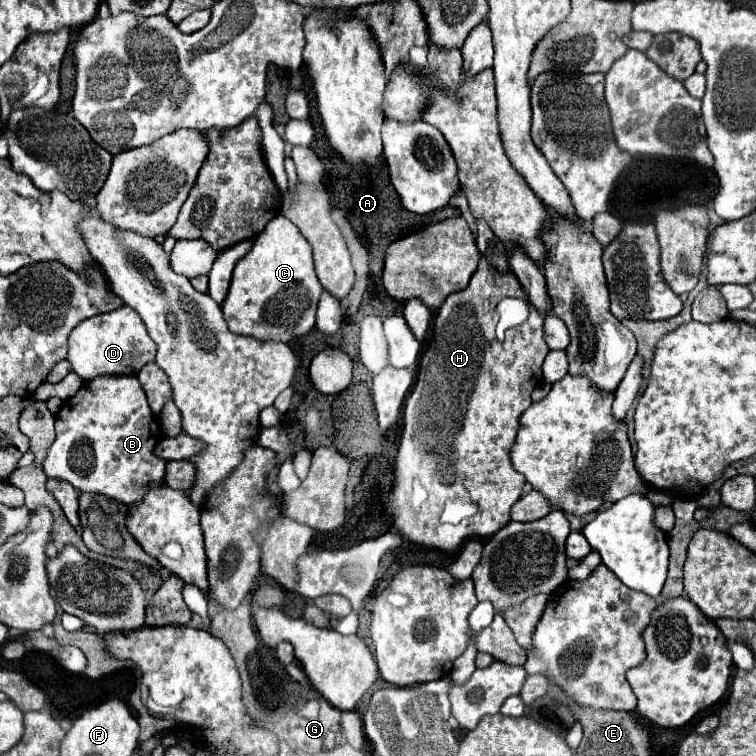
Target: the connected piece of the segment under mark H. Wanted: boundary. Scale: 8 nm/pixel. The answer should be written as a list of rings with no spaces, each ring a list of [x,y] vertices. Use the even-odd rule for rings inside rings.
[[[480,258],[478,270],[472,274],[470,284],[464,290],[460,290],[456,294],[450,294],[444,300],[444,304],[440,306],[438,316],[434,320],[434,338],[440,338],[440,340],[434,340],[430,344],[430,348],[424,352],[424,356],[420,360],[420,368],[418,368],[418,380],[416,380],[416,384],[414,384],[414,388],[412,388],[412,392],[406,398],[406,404],[404,404],[404,414],[402,414],[404,432],[402,432],[398,456],[396,456],[396,462],[394,462],[396,480],[394,480],[386,510],[392,516],[394,528],[404,538],[408,538],[410,542],[430,546],[430,548],[438,548],[438,550],[444,550],[444,552],[456,552],[464,544],[466,538],[488,538],[510,522],[510,508],[518,502],[518,498],[522,494],[522,486],[526,484],[524,476],[520,476],[520,472],[516,472],[512,468],[510,448],[514,444],[514,438],[516,438],[516,432],[518,432],[518,426],[520,426],[518,420],[520,420],[524,408],[528,408],[532,404],[530,394],[542,382],[542,365],[546,354],[550,352],[550,348],[544,342],[544,316],[540,312],[536,312],[536,309],[529,303],[518,278],[514,276],[514,272],[512,270],[496,272],[496,268],[492,270],[492,266],[484,258]]]

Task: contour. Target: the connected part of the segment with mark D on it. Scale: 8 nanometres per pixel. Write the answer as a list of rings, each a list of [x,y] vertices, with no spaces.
[[[128,306],[84,320],[70,332],[68,340],[68,362],[72,372],[76,372],[84,382],[94,380],[96,376],[138,374],[142,366],[154,360],[154,356],[156,344],[148,336],[140,316]]]

